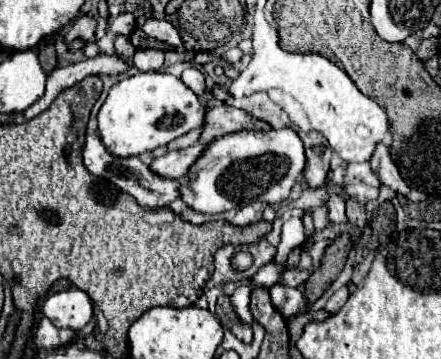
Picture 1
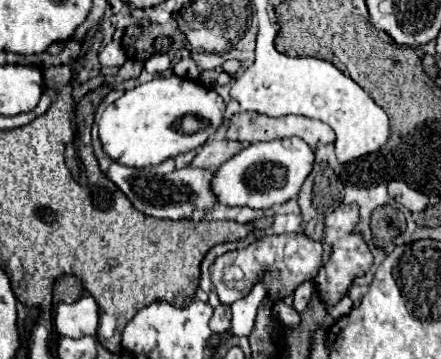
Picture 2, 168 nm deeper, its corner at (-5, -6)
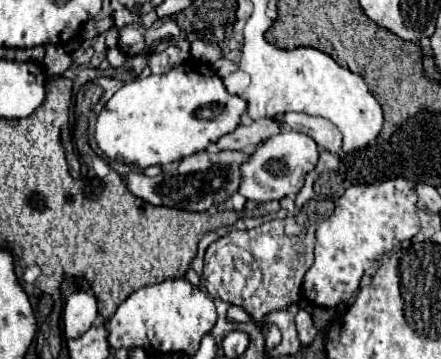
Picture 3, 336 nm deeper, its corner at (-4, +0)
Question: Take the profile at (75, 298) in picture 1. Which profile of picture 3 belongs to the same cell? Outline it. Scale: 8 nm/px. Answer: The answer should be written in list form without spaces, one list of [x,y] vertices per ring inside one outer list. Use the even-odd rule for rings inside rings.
[[[79,291],[67,297],[65,309],[63,309],[67,339],[79,339],[83,333],[91,329],[95,319],[97,319],[97,299],[93,293]]]

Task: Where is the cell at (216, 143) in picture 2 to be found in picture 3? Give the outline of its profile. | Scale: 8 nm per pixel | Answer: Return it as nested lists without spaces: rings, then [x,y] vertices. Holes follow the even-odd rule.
[[[265,117],[259,121],[253,121],[251,125],[239,125],[233,133],[223,135],[217,141],[219,149],[235,149],[235,151],[255,151],[263,141],[283,131],[283,125],[277,119]]]

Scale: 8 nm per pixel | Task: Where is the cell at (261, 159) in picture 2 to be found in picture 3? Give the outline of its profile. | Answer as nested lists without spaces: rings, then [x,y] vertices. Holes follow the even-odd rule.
[[[283,131],[271,139],[267,139],[265,143],[261,143],[249,157],[247,163],[241,165],[241,187],[239,193],[251,201],[257,203],[265,203],[265,201],[273,201],[273,199],[283,199],[287,195],[299,193],[299,189],[303,187],[305,175],[315,169],[319,161],[319,151],[317,151],[317,143],[303,133],[297,131]]]

